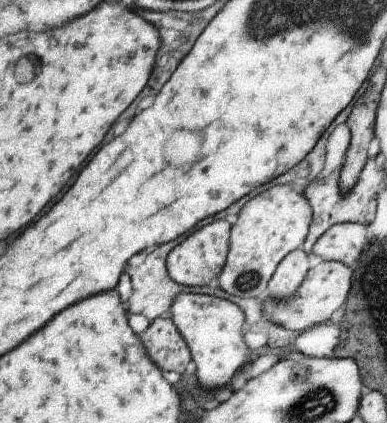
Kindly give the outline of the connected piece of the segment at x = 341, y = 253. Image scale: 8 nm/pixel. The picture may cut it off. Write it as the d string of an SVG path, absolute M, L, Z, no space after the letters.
M352 222L333 225L323 233L315 245L313 254L323 260L336 260L345 263L349 268L355 265L370 244L368 227Z

